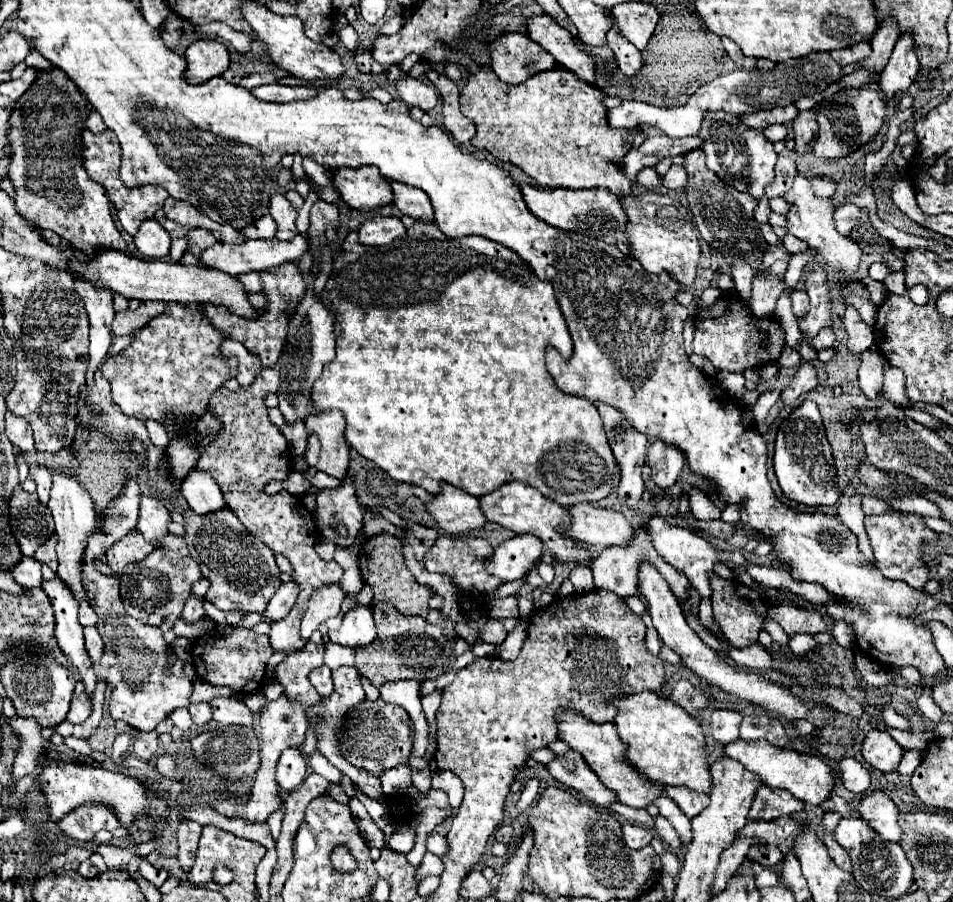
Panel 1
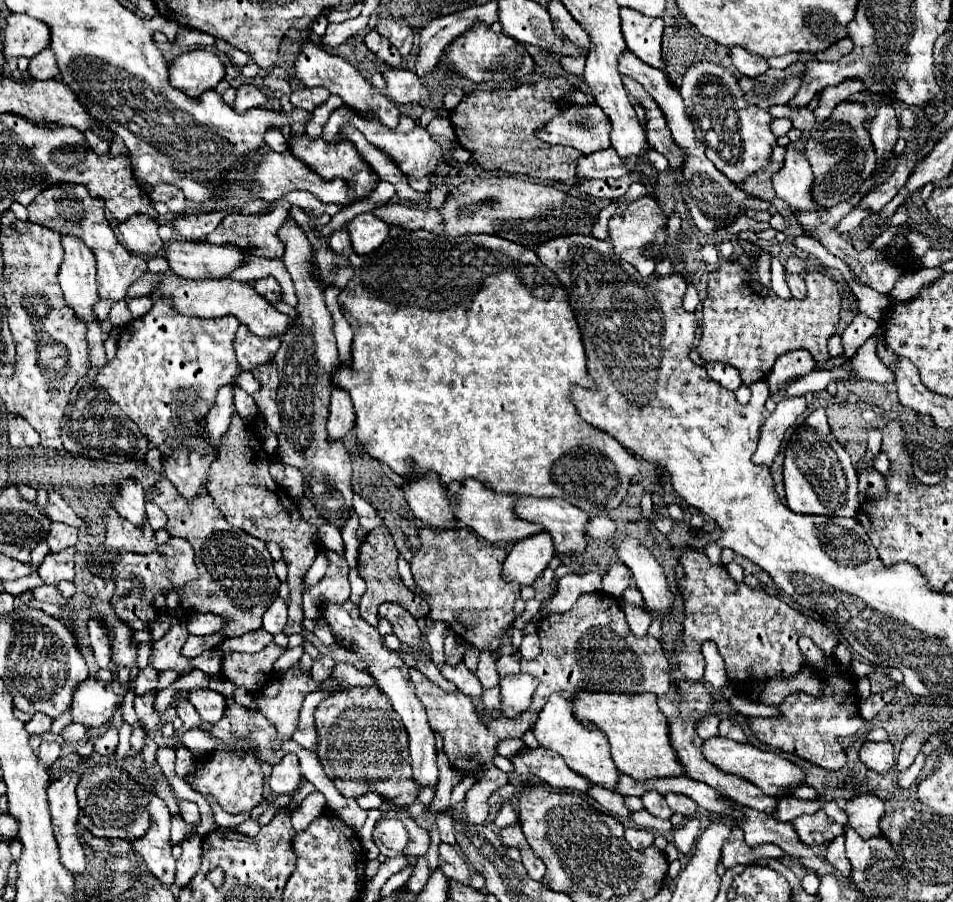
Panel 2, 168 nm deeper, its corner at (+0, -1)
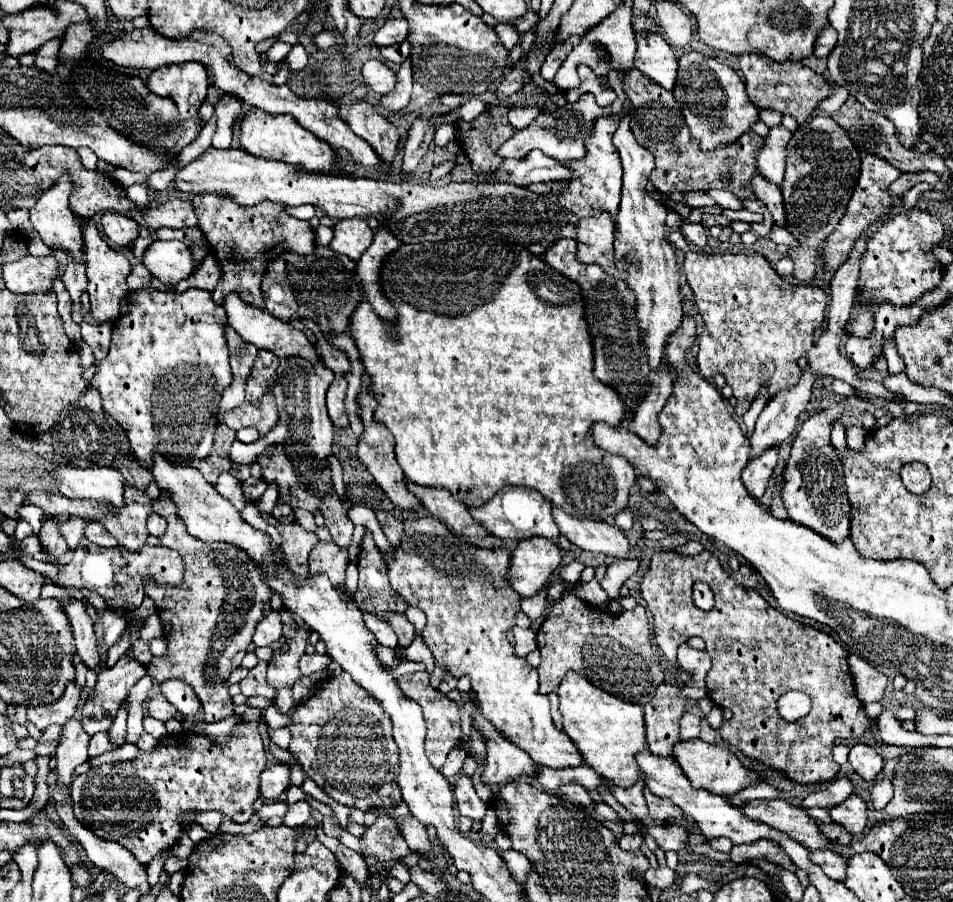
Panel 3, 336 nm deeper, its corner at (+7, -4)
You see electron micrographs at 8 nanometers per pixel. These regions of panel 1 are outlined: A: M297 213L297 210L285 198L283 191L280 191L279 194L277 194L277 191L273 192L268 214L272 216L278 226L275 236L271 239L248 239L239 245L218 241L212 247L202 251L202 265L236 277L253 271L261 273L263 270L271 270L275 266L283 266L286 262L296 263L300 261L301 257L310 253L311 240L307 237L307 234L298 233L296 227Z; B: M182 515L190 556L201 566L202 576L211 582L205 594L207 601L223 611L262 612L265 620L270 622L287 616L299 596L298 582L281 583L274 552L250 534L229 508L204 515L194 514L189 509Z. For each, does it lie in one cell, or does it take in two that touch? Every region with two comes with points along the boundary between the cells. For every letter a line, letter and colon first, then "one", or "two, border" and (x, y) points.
A: two, border (297, 232), (288, 239), (274, 237)
B: two, border (281, 583), (270, 598), (262, 612)

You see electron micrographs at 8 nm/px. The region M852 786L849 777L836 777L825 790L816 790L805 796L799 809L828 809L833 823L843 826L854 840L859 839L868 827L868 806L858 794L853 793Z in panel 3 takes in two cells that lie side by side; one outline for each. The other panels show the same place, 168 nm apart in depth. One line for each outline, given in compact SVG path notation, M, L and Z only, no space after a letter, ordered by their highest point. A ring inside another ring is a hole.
M836 777L825 790L816 790L816 792L805 796L799 809L809 811L815 807L830 809L837 806L853 794L852 786L849 777Z
M853 793L846 798L846 801L828 809L828 812L833 823L843 826L855 840L862 837L868 827L866 805L867 803L858 794Z

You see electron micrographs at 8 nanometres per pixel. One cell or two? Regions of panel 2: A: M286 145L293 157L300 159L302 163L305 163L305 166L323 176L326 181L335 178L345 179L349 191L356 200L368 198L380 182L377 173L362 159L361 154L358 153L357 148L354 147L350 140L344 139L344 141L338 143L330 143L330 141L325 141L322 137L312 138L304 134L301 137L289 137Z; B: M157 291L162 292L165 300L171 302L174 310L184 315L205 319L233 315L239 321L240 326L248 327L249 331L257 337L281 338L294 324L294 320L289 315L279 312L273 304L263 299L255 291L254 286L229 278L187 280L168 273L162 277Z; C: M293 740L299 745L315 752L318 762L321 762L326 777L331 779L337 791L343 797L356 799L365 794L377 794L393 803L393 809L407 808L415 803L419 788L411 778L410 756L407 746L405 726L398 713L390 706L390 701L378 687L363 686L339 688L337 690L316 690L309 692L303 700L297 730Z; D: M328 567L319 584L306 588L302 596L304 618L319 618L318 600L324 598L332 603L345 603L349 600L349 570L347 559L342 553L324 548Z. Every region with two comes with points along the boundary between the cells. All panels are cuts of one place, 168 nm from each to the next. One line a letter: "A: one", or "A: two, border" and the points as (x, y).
A: one
B: one
C: two, border (335, 690), (324, 698), (313, 711), (313, 726), (316, 730), (315, 751)
D: one

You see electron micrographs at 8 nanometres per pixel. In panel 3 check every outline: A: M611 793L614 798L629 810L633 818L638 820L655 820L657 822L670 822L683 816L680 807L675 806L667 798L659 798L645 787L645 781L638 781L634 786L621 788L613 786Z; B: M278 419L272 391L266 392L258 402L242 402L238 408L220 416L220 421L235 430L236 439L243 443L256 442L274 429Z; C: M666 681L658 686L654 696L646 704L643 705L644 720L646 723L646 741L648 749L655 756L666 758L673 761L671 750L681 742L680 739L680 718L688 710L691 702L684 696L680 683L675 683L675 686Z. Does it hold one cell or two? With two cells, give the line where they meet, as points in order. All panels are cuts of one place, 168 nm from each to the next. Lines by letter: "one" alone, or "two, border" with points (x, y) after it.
A: two, border (645, 787), (643, 796), (648, 808), (649, 817)
B: two, border (236, 431), (241, 427), (252, 425), (261, 436)
C: one

